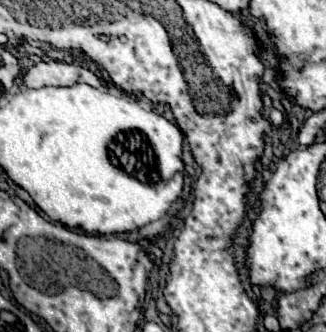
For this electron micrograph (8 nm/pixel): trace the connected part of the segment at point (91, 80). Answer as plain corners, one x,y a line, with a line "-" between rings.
40,61
24,73
24,85
32,87
32,89
46,87
46,85
66,87
66,85
76,85
76,83
88,83
96,89
102,89
100,79
92,71
88,71
80,65
58,63
58,61
50,61
50,63

